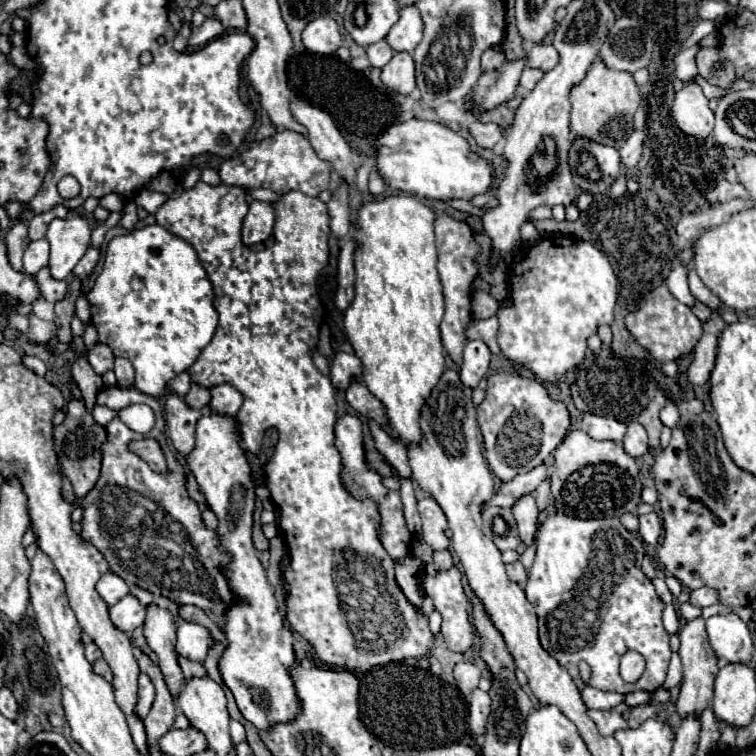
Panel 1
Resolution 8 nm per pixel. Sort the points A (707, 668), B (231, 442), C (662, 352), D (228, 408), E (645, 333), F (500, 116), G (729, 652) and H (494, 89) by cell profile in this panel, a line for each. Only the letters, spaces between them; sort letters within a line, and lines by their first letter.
A
B
C E
D
F
G
H

